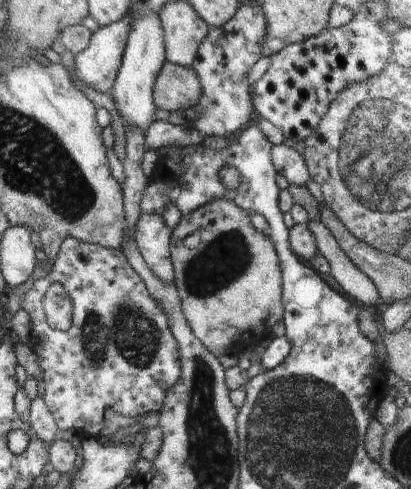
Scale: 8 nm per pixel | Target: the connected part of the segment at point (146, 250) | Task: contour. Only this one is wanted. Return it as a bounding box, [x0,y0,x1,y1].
[134,212,174,284]

